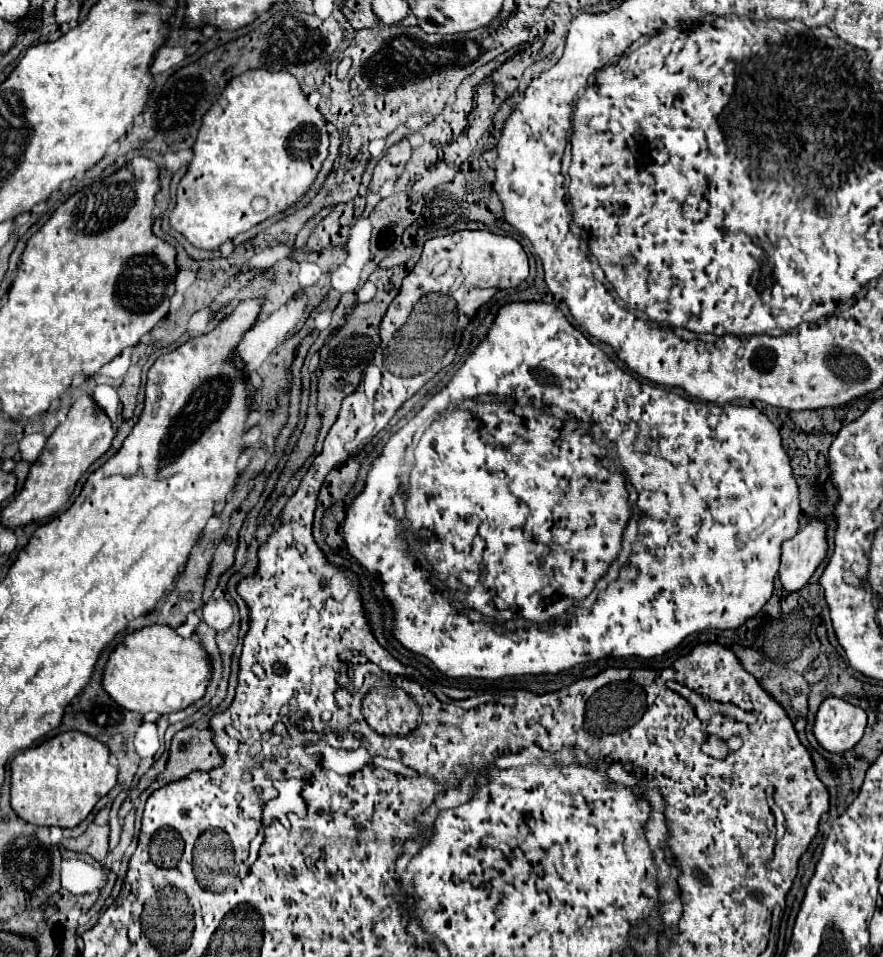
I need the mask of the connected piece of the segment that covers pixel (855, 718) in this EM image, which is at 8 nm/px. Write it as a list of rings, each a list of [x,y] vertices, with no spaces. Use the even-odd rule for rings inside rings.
[[[829,697],[821,703],[813,733],[819,745],[831,753],[853,749],[867,727],[867,713],[843,699]]]

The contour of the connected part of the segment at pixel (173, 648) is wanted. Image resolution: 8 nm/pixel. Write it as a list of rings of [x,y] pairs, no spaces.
[[[151,625],[125,637],[111,653],[103,687],[115,703],[135,713],[155,711],[159,715],[183,711],[199,701],[211,681],[211,659],[197,637],[179,637],[169,625]]]

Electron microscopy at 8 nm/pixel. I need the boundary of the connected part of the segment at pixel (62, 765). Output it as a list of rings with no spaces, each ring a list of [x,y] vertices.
[[[81,731],[59,733],[45,743],[19,753],[11,761],[11,807],[33,825],[75,827],[117,785],[117,767],[109,763],[111,751],[99,739]]]

